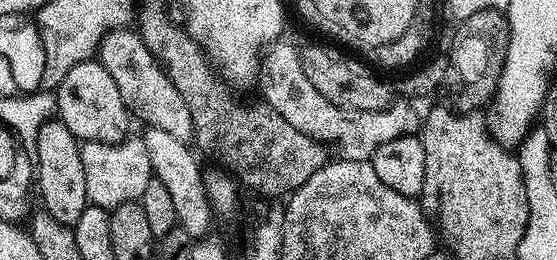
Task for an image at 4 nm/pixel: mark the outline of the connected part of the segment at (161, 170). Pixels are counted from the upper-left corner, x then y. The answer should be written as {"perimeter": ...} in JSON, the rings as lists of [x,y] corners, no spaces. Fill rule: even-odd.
{"perimeter":[[[149,127],[144,130],[143,140],[147,147],[147,155],[151,155],[151,167],[153,175],[171,191],[171,203],[175,206],[175,215],[180,228],[187,230],[194,239],[206,236],[209,224],[215,220],[213,208],[209,206],[209,200],[205,194],[205,179],[203,165],[200,165],[198,154],[186,142],[175,139],[165,129]]]}

